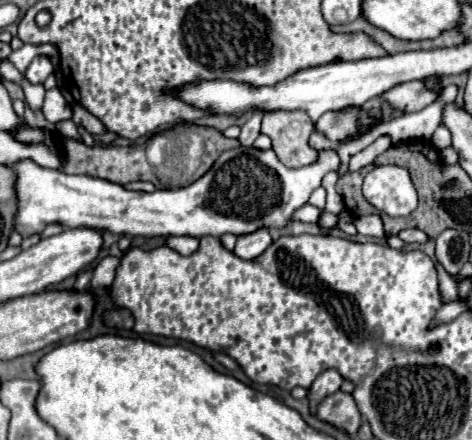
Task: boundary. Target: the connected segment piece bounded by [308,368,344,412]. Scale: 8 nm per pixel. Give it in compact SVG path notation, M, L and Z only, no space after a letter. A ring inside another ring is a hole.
M334 368L324 370L324 372L314 380L314 384L310 386L310 392L308 392L310 410L312 410L312 412L316 412L318 402L320 402L322 398L326 398L328 394L332 394L332 392L340 390L342 382L344 382L344 378L340 376L340 372L336 372Z

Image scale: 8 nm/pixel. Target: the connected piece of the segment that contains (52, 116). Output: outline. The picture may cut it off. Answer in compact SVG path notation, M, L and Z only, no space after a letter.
M56 86L56 88L52 88L52 90L46 90L46 100L44 100L42 112L44 112L44 116L48 118L48 122L52 122L52 124L56 124L56 122L60 122L60 120L72 118L72 108L70 108L70 104L66 102L66 98L64 98L60 86Z

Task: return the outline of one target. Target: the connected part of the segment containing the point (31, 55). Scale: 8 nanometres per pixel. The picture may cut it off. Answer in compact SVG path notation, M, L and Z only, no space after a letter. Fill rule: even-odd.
M24 44L20 50L14 50L8 60L20 70L24 72L28 68L28 64L36 58L36 56L50 56L50 58L58 58L58 48L54 44Z

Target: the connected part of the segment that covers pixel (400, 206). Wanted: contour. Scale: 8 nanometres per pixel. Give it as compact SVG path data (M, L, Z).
M378 166L364 178L364 198L380 212L408 216L416 210L416 188L406 168Z

